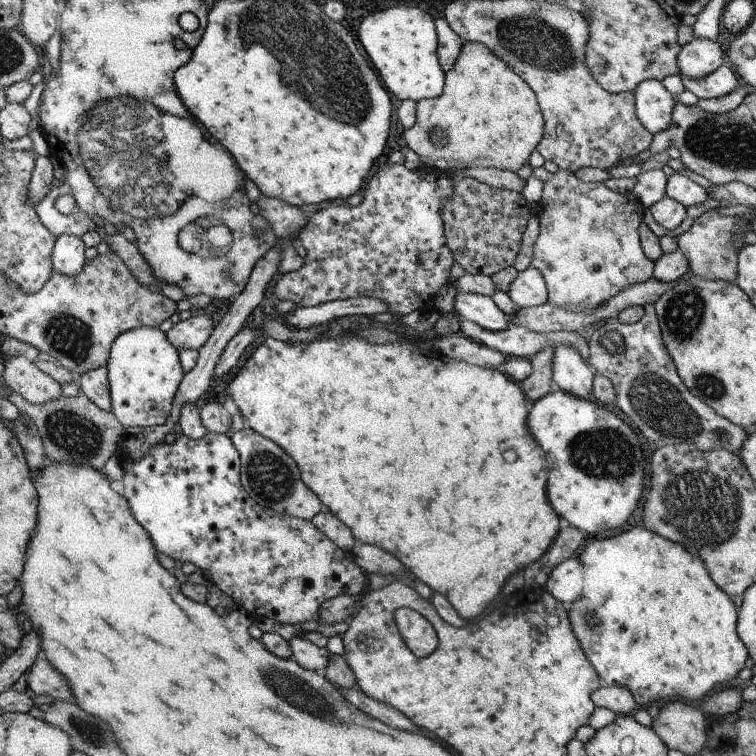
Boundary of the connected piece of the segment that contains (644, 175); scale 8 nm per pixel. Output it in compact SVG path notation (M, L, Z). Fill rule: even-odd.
M662 169L642 171L636 177L636 184L630 196L636 199L643 208L650 208L655 202L667 196L665 188L667 178Z

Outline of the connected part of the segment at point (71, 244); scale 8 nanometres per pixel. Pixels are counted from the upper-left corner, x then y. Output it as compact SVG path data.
M59 235L51 254L51 263L56 271L67 275L78 274L87 261L84 251L86 246L81 237Z

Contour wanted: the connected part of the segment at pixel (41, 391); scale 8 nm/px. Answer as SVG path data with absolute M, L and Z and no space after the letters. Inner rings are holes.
M22 355L4 364L2 380L8 388L37 405L62 397L61 384Z

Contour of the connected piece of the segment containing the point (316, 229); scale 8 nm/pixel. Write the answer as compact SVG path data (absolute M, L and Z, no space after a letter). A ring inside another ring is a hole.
M399 164L388 167L377 165L371 173L370 182L366 184L366 190L364 190L364 196L362 196L363 199L357 206L330 206L329 208L324 208L307 215L307 223L301 230L297 241L307 252L307 255L304 257L305 264L299 270L284 273L282 278L279 278L276 286L274 286L274 298L280 301L292 301L298 307L315 307L328 301L351 299L352 297L366 295L367 297L376 297L377 299L385 300L385 303L388 303L391 308L389 312L395 315L401 316L414 312L414 310L423 310L427 306L427 303L434 302L436 293L451 279L450 268L454 266L455 260L452 256L452 251L447 247L445 224L441 213L443 212L445 203L453 196L454 185L455 179L444 171L437 171L432 168L422 168L421 170L413 171L407 166Z

